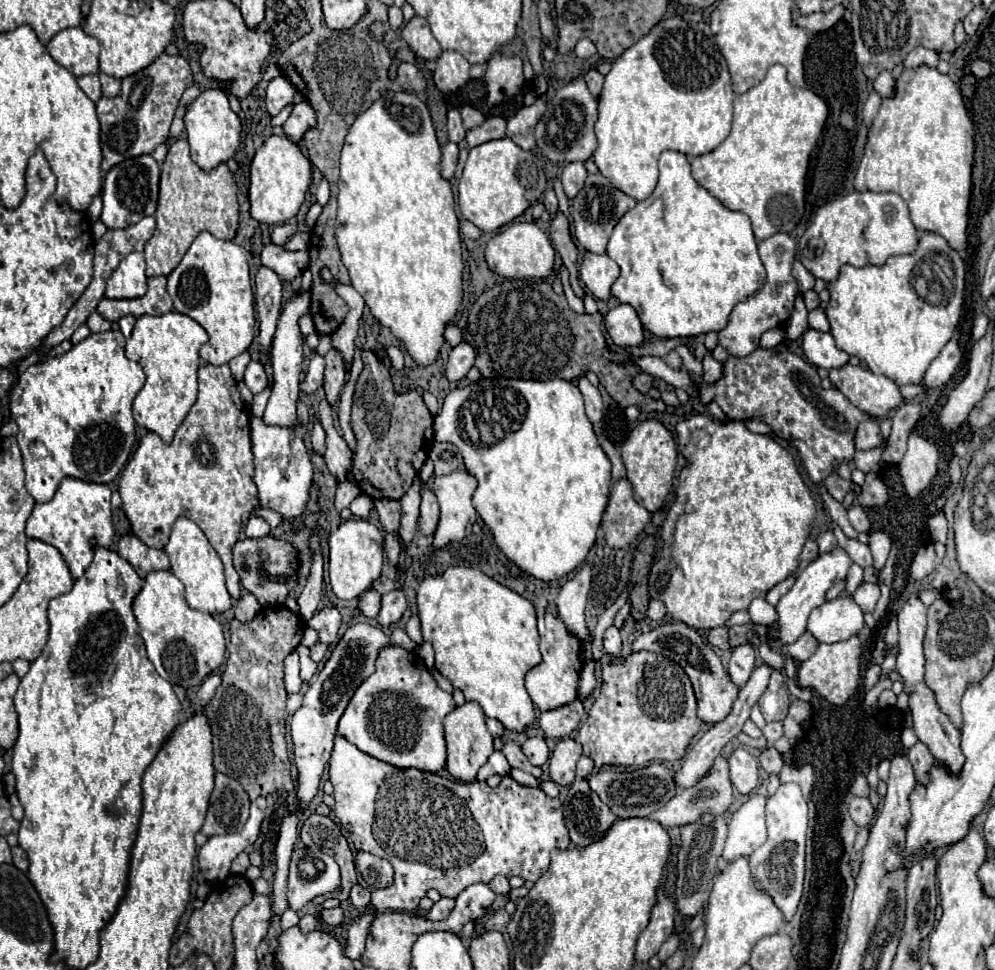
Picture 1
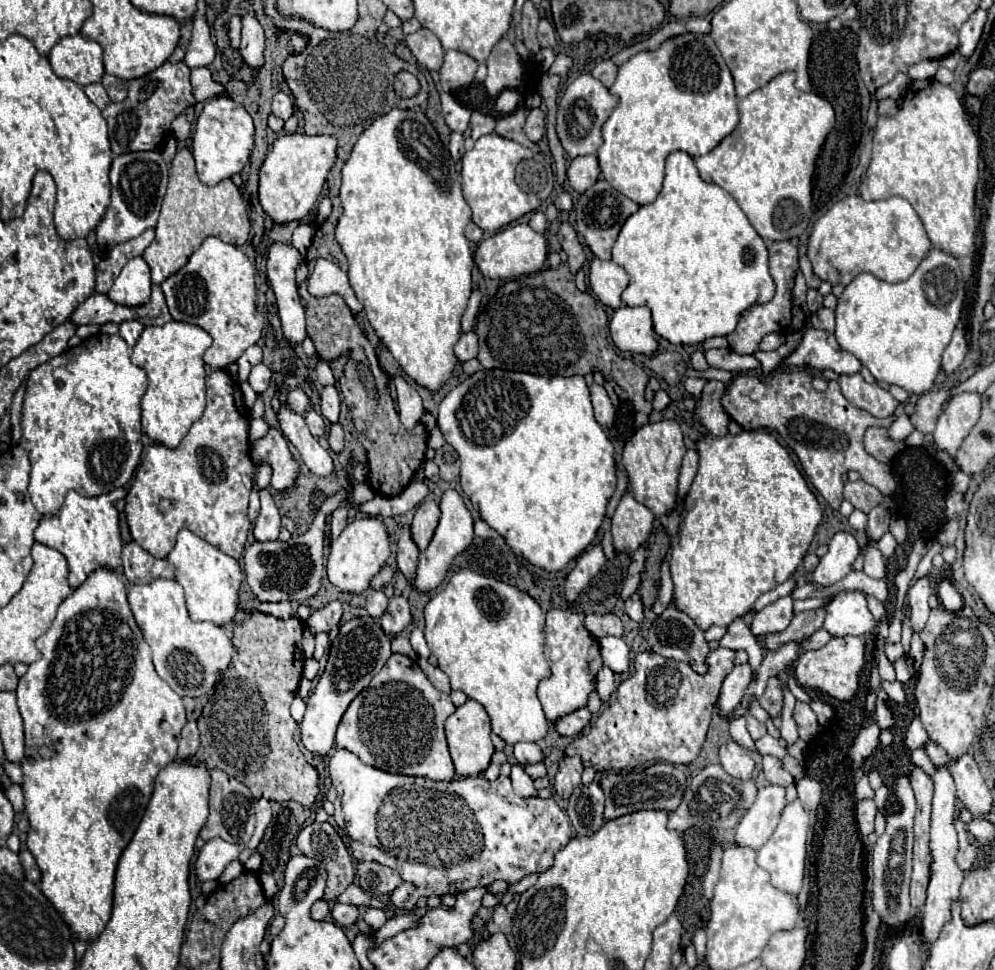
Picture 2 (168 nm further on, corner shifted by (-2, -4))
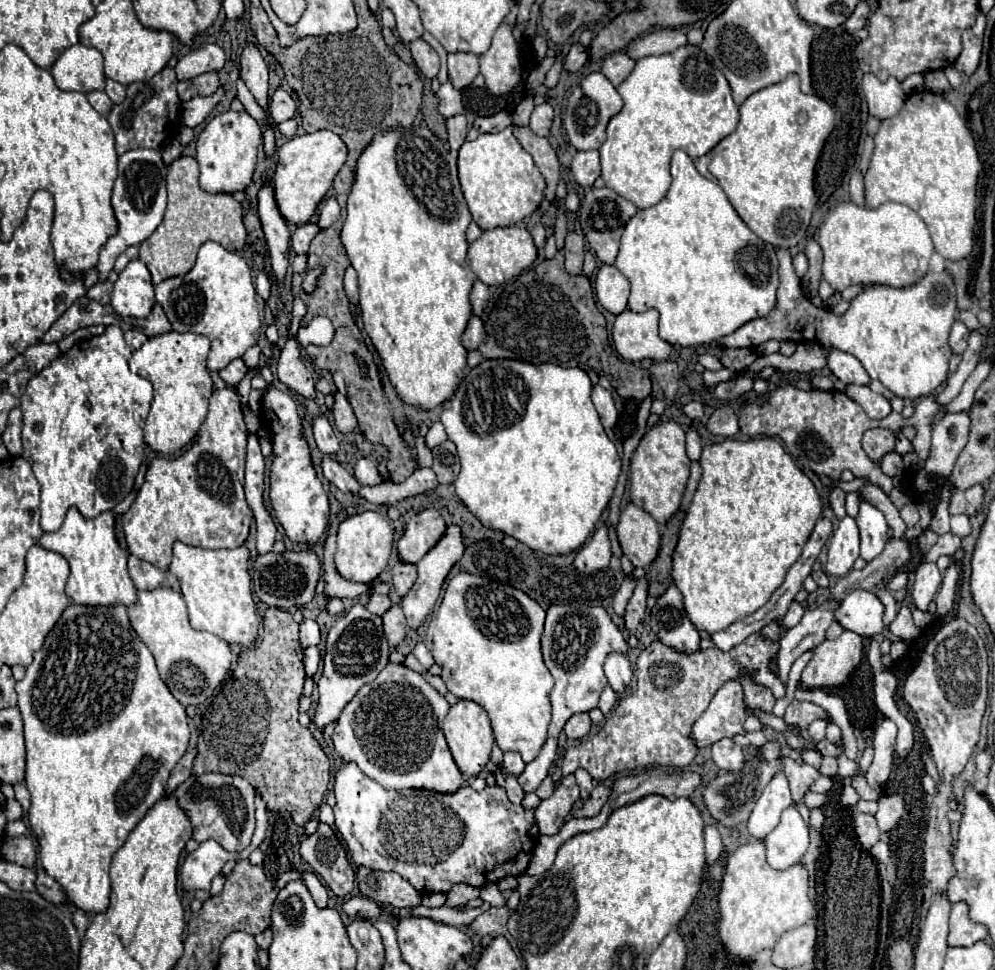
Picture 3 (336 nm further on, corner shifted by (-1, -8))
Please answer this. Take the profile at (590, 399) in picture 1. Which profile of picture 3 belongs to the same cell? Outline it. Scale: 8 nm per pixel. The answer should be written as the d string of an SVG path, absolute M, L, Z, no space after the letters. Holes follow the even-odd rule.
M601 385L593 387L593 405L601 417L601 423L605 429L611 429L617 423L617 409L613 405L613 397L607 389L603 389Z

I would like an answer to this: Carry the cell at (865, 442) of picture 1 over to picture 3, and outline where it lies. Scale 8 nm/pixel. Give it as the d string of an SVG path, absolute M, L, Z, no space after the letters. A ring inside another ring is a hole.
M869 429L865 431L863 435L863 449L867 453L867 457L873 461L873 463L881 463L881 459L895 449L895 433L889 431L889 429Z

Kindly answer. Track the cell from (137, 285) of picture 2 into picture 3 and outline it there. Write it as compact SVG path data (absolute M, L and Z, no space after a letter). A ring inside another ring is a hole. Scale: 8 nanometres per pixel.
M139 259L129 261L129 265L119 273L119 279L113 283L111 307L121 317L147 317L151 307L153 307L153 303L155 303L155 293L153 293L153 283L151 283L149 269Z

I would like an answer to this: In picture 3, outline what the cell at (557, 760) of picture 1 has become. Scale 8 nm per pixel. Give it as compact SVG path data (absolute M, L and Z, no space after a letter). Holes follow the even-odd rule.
M565 777L549 799L543 799L541 805L535 809L535 819L539 825L541 835L555 835L559 827L565 823L573 803L579 799L579 785L575 777Z

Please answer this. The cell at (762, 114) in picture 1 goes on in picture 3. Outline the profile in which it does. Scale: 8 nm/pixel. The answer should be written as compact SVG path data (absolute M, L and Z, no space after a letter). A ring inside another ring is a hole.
M789 75L785 81L769 85L751 97L739 107L741 119L737 129L725 137L719 145L715 145L707 155L695 159L695 167L703 177L711 177L725 195L729 197L731 205L739 213L739 217L747 223L747 227L761 237L763 241L771 243L773 247L791 249L803 237L810 225L812 213L820 204L813 189L813 177L824 148L825 139L835 127L835 113L833 109L817 95L805 95L799 89L799 77Z

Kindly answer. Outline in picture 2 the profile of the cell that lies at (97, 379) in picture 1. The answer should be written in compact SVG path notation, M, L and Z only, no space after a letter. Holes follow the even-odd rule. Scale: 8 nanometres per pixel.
M94 335L94 337L88 337L84 339L80 345L64 351L62 355L50 359L48 363L40 365L38 369L34 369L26 381L26 393L24 393L24 407L22 407L22 439L20 439L20 445L28 451L30 455L30 463L32 463L32 471L30 471L30 485L28 485L28 491L30 491L30 497L32 497L32 503L34 507L40 511L40 515L56 515L64 503L64 495L74 489L76 493L80 495L86 495L86 497L98 497L98 495L104 495L104 493L110 493L118 487L124 487L138 463L140 463L140 455L142 455L142 425L140 425L140 401L142 401L142 395L146 393L148 389L148 377L146 373L132 365L130 361L130 353L132 349L126 345L126 341L120 337L120 335Z

